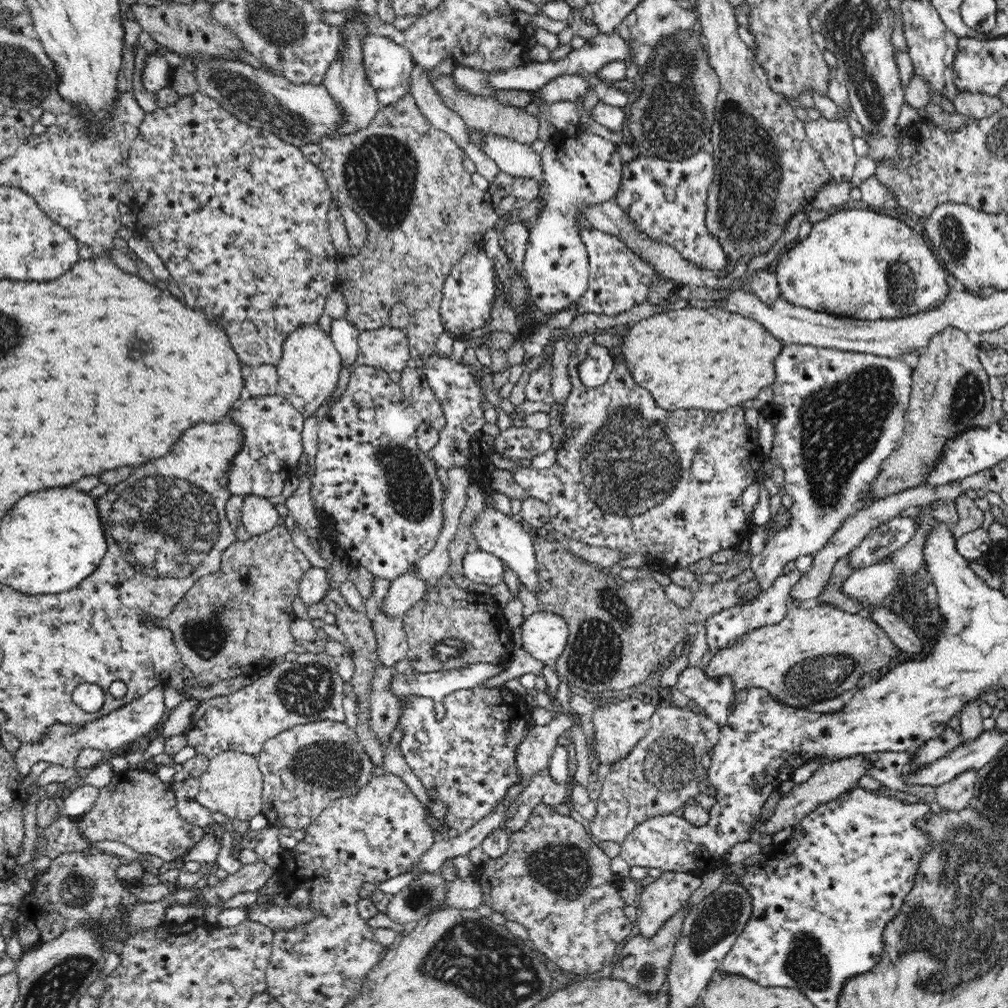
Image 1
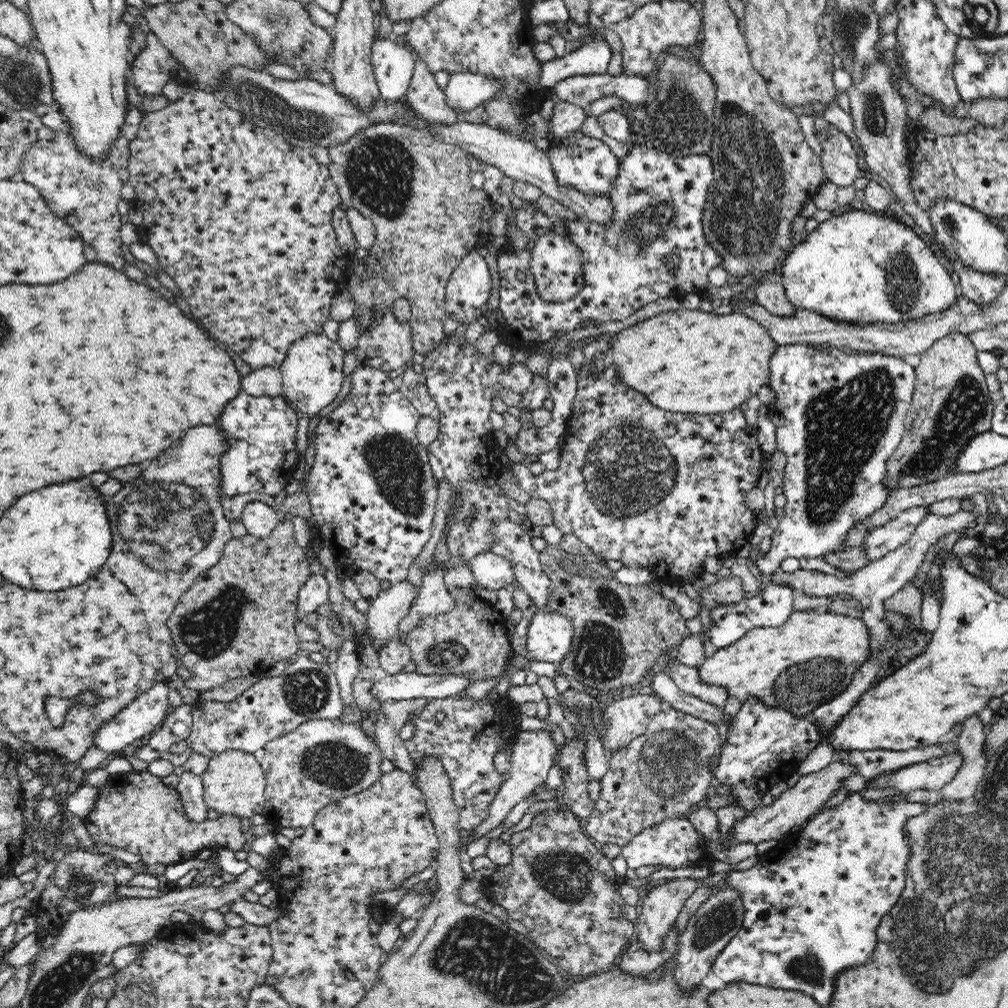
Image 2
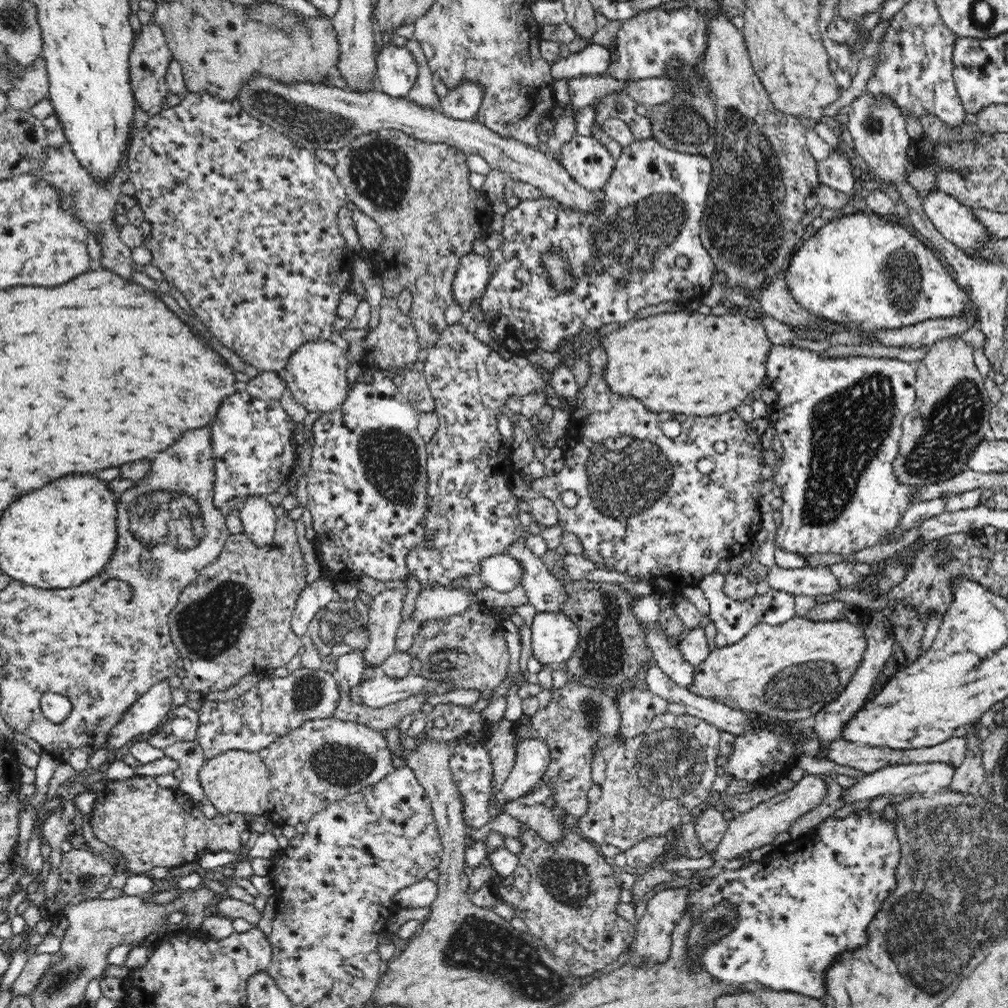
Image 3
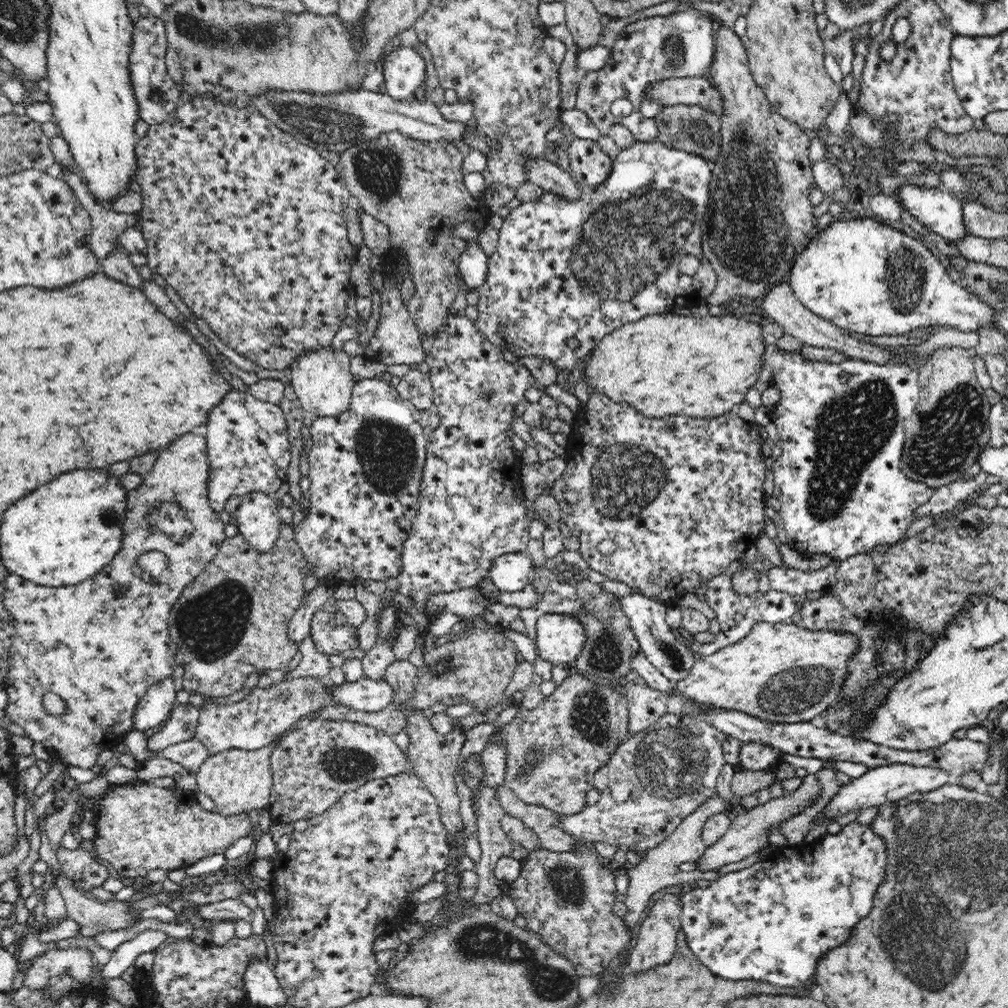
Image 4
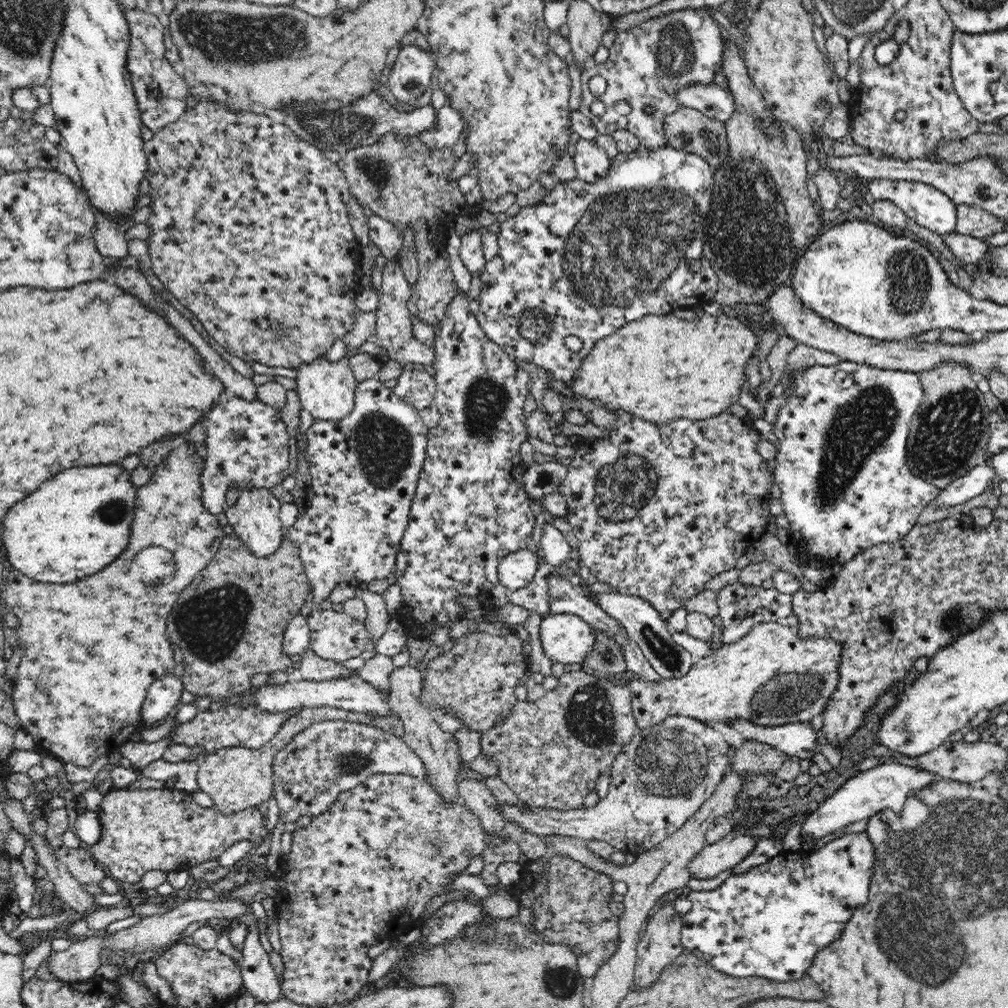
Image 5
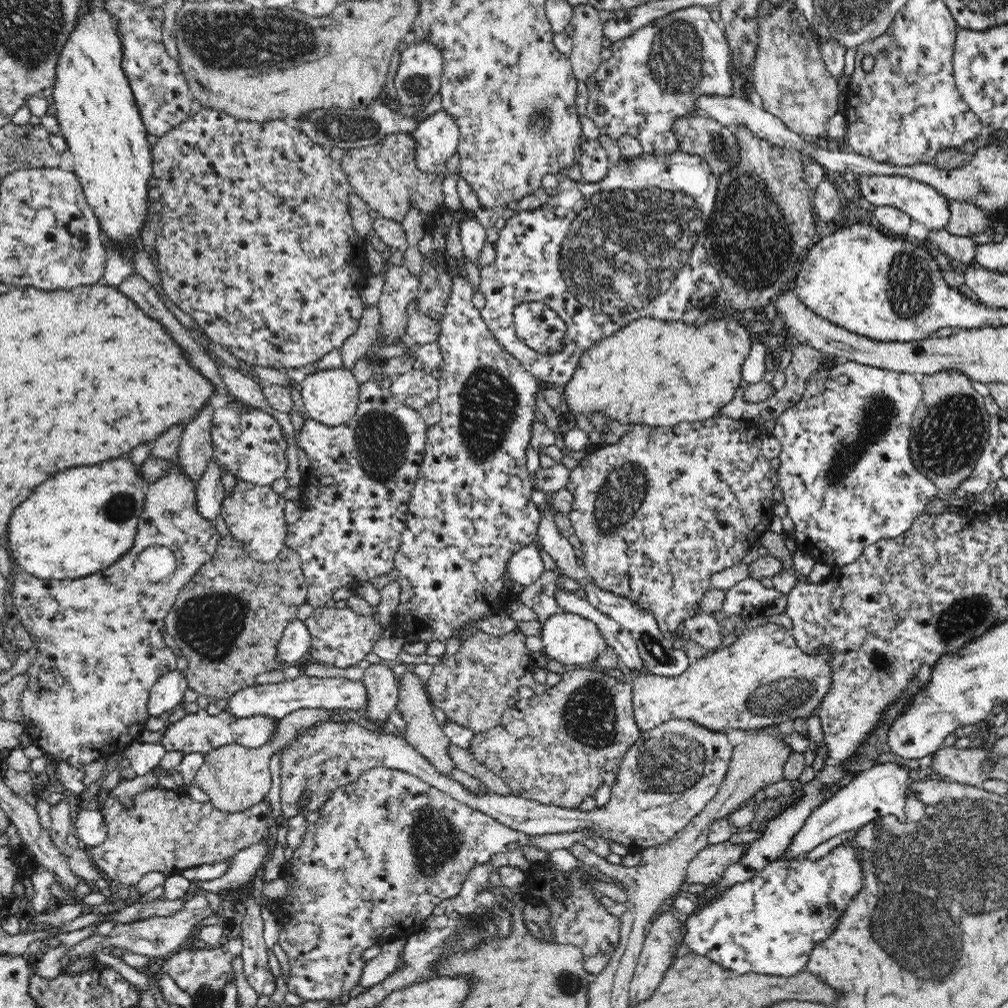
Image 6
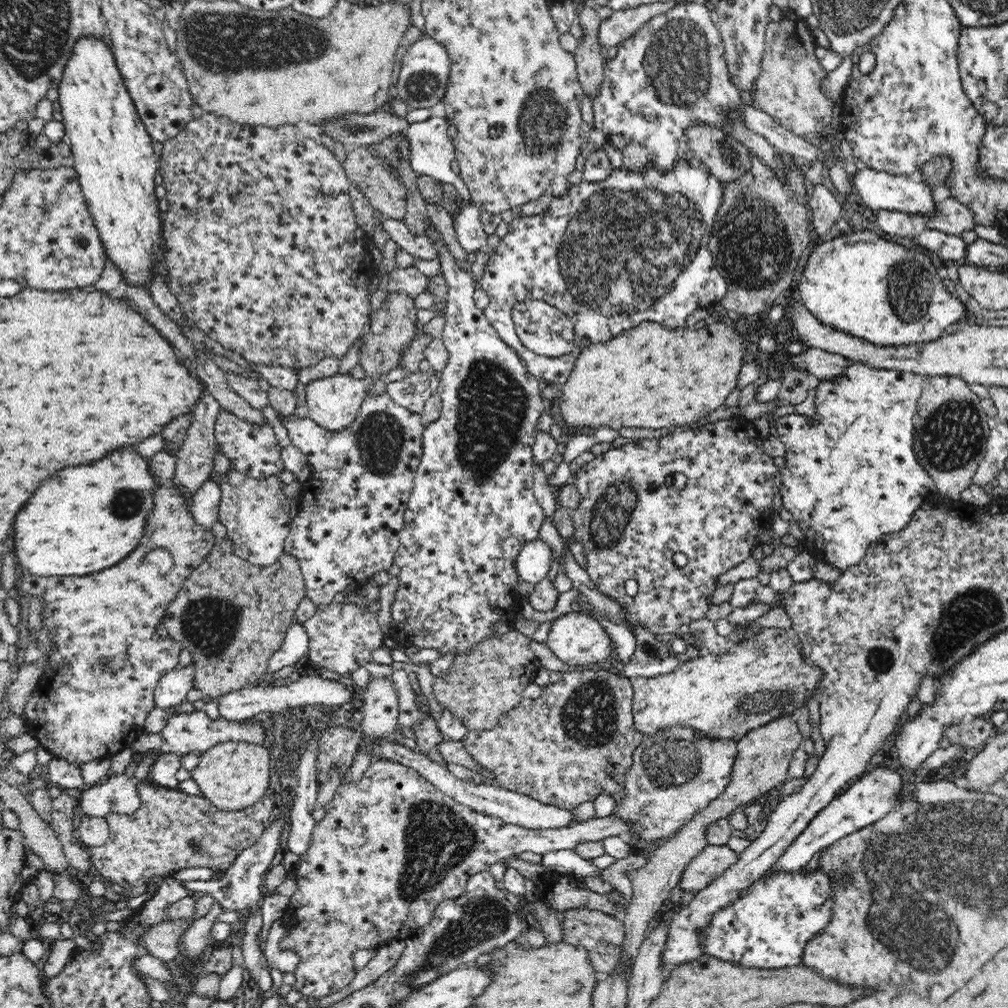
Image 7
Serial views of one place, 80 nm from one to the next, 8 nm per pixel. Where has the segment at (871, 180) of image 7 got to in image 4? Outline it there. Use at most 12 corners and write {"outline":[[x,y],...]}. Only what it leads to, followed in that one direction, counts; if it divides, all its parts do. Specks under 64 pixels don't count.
{"outline":[[911,182],[894,193],[904,210],[952,242],[967,236],[963,203]]}

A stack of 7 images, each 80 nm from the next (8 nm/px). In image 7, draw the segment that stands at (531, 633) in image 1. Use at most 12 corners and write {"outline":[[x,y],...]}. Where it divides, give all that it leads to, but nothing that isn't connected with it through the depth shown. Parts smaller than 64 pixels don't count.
{"outline":[[580,610],[552,621],[547,645],[568,669],[608,660],[612,637]]}

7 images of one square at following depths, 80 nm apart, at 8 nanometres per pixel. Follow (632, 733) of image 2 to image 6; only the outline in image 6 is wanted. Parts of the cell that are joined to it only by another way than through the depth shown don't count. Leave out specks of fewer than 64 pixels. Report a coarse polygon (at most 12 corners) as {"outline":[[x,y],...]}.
{"outline":[[769,623],[678,676],[632,675],[642,731],[724,734],[815,714],[816,657]]}

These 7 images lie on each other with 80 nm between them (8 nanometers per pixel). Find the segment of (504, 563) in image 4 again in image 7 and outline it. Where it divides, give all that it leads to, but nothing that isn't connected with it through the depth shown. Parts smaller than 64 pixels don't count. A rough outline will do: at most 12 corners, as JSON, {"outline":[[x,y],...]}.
{"outline":[[541,538],[516,557],[520,579],[534,585],[548,578],[552,547]]}

